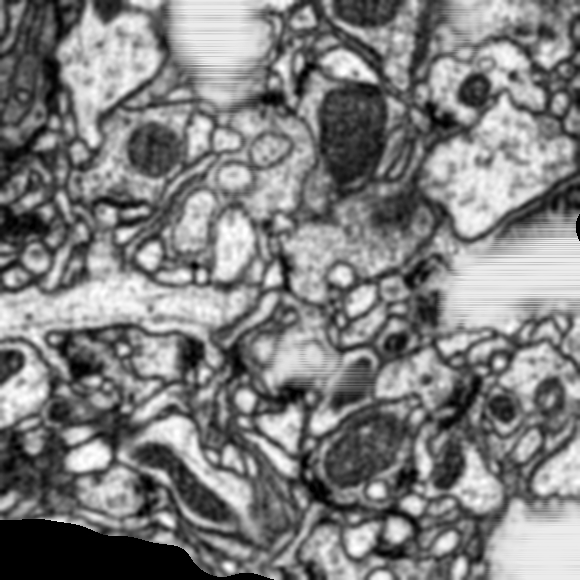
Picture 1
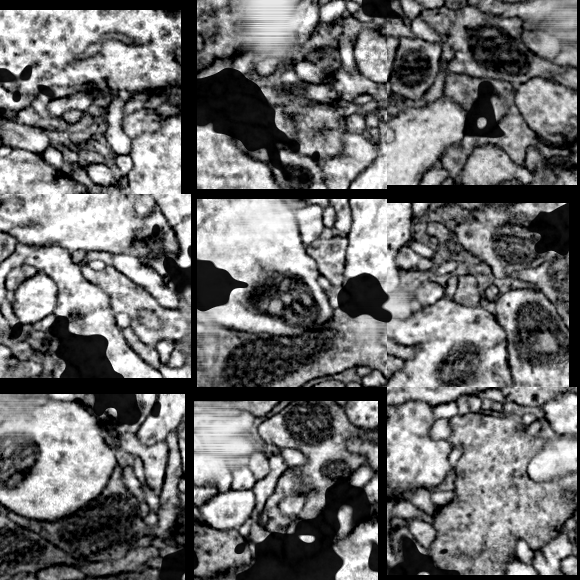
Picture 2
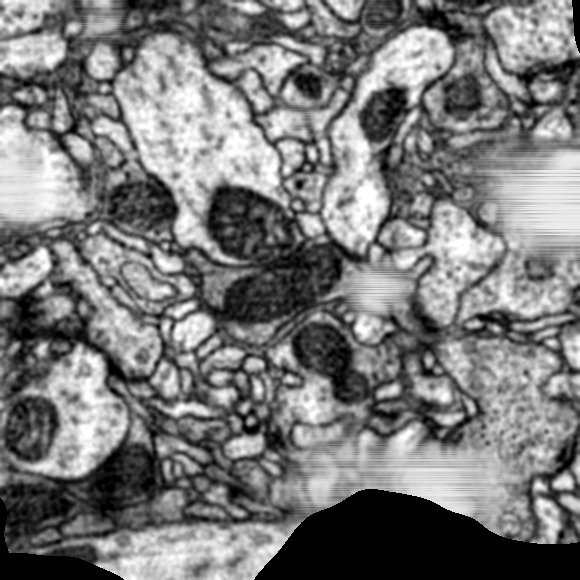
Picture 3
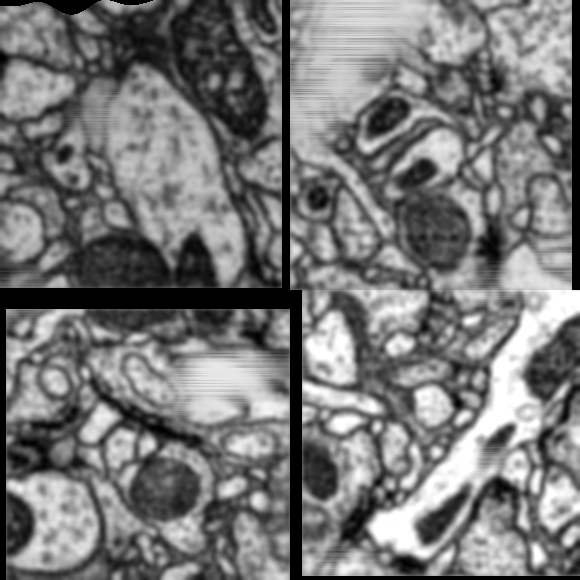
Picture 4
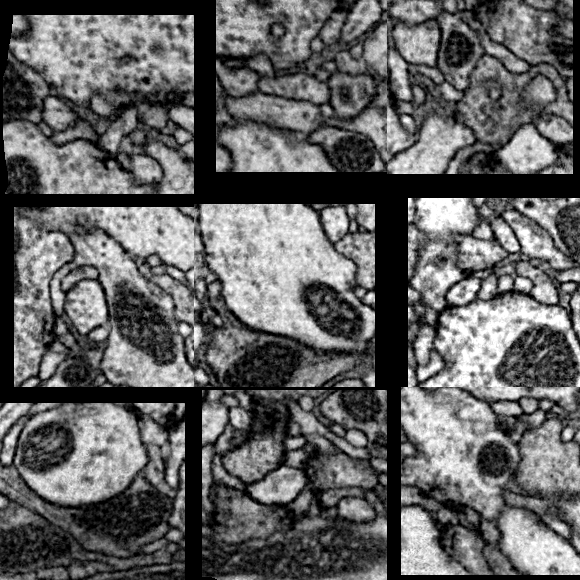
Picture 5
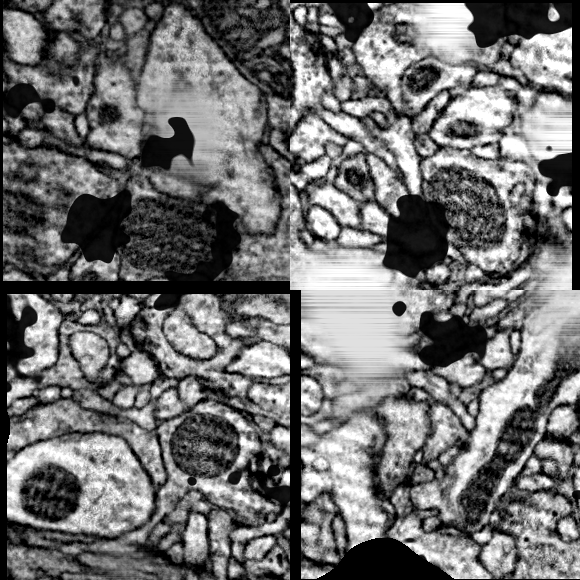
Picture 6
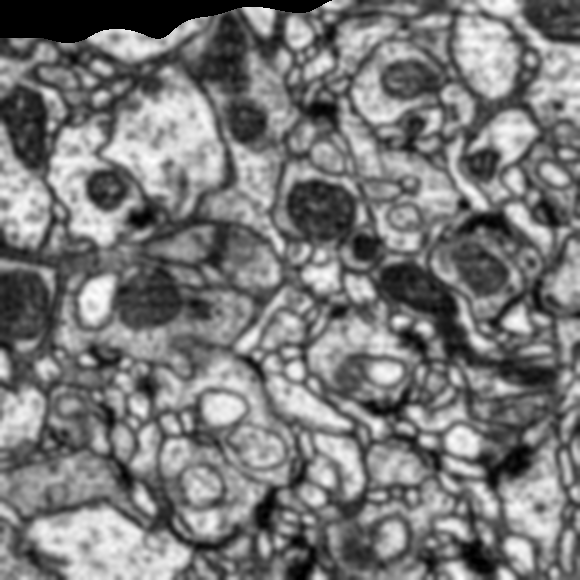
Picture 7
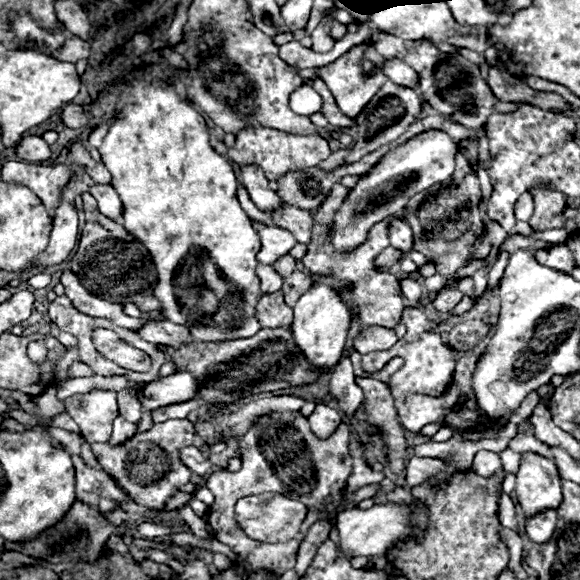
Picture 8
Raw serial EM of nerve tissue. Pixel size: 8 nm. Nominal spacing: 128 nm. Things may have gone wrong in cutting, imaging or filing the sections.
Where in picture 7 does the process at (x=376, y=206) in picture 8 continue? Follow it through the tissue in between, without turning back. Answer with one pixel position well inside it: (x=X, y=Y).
(x=506, y=138)

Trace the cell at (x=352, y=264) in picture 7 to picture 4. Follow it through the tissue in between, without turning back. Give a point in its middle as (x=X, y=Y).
(x=316, y=201)

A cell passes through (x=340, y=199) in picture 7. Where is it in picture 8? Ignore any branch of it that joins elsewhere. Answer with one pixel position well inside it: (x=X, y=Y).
(x=276, y=152)

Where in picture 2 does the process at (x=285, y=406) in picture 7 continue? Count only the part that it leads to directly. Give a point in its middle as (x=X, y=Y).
(x=175, y=399)

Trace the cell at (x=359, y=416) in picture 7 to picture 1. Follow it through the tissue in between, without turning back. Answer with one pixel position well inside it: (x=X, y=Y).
(x=274, y=276)

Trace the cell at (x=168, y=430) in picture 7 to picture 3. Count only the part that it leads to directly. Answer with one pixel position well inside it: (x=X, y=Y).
(x=167, y=380)

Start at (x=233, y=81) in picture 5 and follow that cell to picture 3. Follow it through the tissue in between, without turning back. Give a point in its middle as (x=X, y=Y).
(x=106, y=60)

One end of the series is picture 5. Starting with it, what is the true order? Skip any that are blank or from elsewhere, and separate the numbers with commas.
5, 2, 3, 8, 4, 6, 1, 7

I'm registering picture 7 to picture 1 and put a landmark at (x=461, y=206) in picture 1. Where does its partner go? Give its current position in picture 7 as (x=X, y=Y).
(x=215, y=187)

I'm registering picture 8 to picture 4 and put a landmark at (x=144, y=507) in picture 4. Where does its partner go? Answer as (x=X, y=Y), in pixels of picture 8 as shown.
(x=127, y=480)

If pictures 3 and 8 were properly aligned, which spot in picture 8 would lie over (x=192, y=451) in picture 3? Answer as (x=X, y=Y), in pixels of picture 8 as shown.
(x=132, y=520)

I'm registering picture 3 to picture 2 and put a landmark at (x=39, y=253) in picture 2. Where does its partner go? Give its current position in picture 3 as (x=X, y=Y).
(x=26, y=226)

